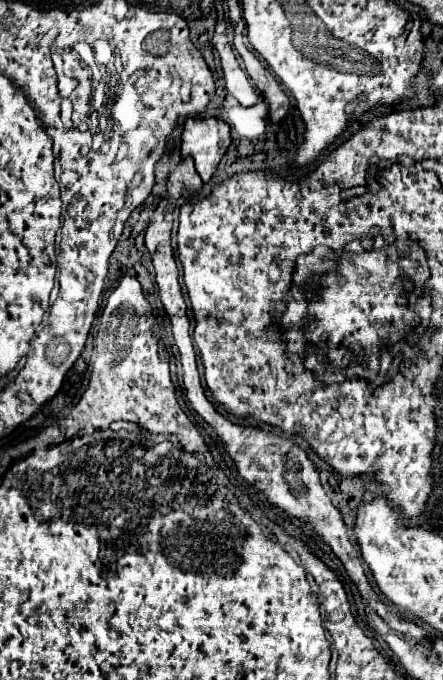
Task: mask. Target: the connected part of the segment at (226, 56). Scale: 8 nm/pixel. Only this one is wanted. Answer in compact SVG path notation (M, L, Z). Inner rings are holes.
M217 31L213 37L213 45L219 51L221 57L221 67L223 67L223 75L225 75L225 87L227 91L243 105L243 107L251 107L255 103L261 101L261 93L255 89L255 85L251 83L249 75L245 73L243 67L239 67L239 59L233 53L233 47L227 39L225 31Z

